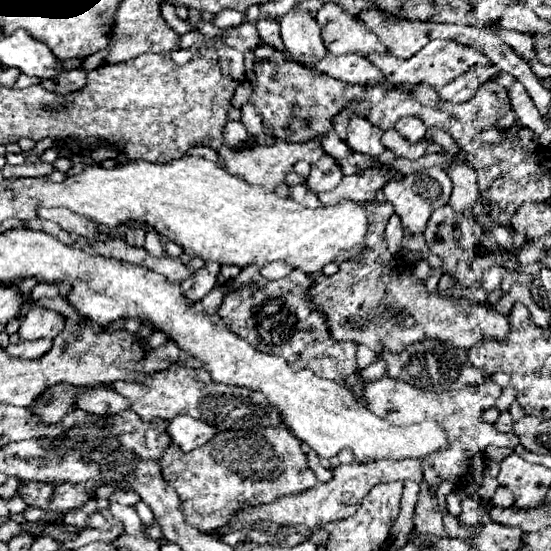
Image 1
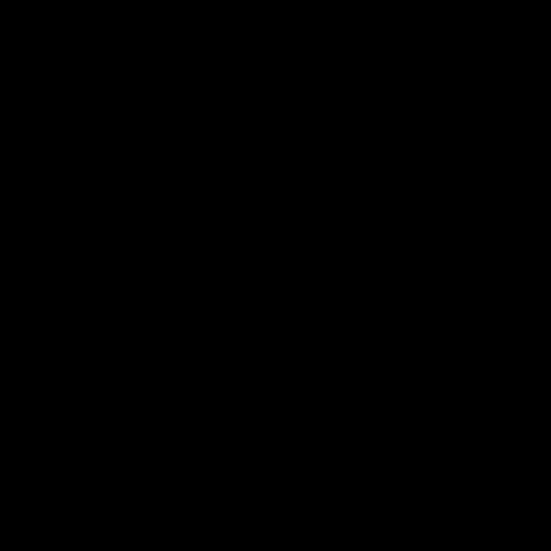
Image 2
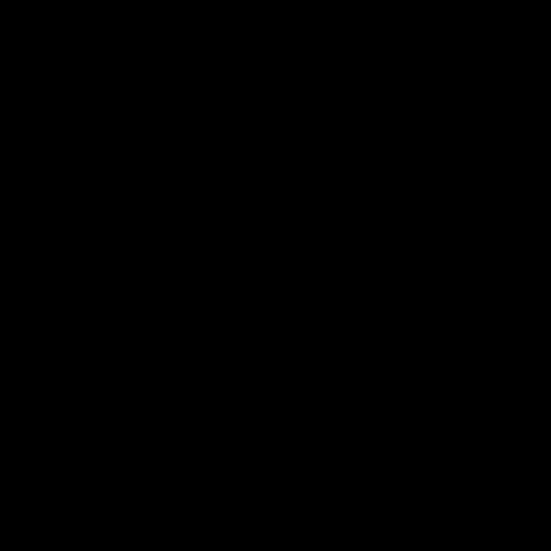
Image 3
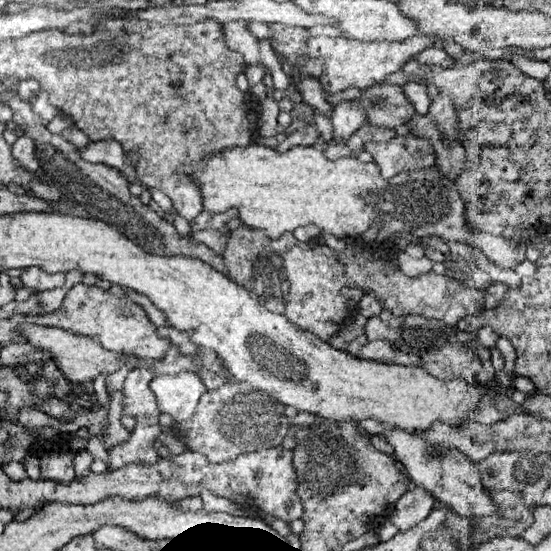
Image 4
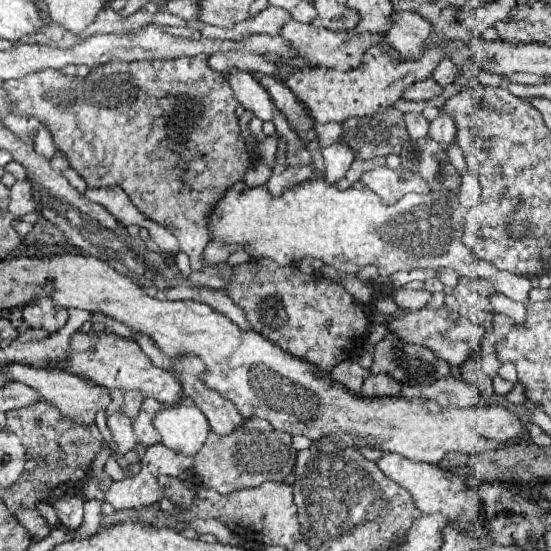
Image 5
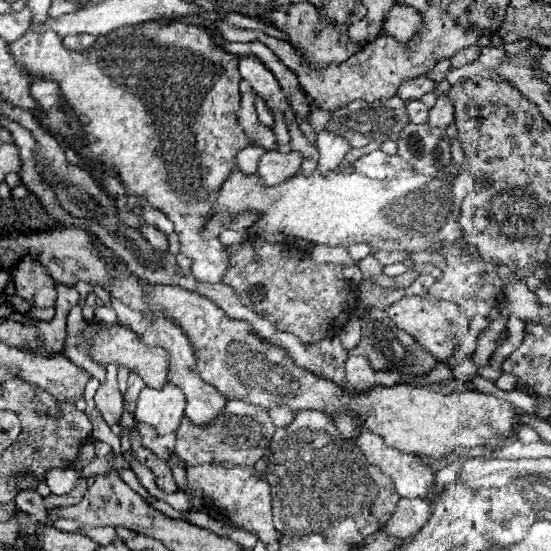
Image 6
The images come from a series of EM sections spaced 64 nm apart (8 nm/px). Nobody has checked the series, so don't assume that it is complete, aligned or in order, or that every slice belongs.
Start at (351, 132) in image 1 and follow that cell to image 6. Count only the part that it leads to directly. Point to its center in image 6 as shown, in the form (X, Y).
(333, 148)

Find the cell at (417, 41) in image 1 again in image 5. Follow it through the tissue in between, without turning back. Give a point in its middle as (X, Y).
(371, 2)

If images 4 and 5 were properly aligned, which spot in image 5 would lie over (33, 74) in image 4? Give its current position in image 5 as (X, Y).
(30, 115)

